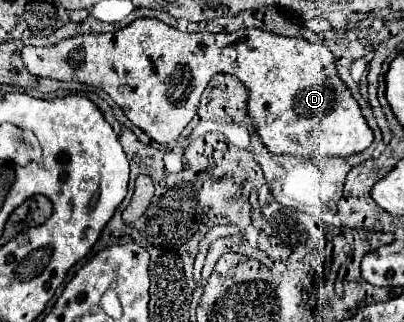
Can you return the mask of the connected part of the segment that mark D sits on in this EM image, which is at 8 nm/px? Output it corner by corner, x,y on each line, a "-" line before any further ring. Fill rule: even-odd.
139,18
117,32
73,36
43,48
25,46
21,50
21,58
27,70
35,76
65,82
77,80
81,84
101,88
123,108
125,116
137,128
147,132
159,144
177,140
189,120
196,115
205,86
209,84
211,76
215,76
215,72
227,72
245,84
249,92
253,126
271,154
347,158
363,152
373,142
373,132
367,126
359,104
337,76
331,50
325,44
313,44
303,38
277,36
259,28
243,28
233,34
189,34
167,26
157,18

